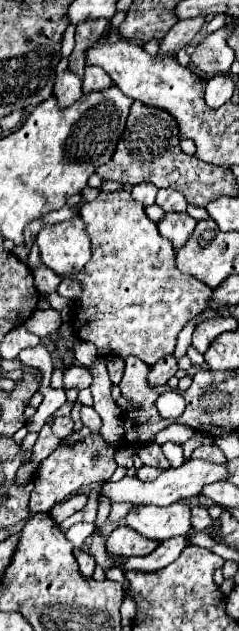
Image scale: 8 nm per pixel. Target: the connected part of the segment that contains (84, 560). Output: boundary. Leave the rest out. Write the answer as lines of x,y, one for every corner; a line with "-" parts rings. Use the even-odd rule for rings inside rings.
74,549
74,557
76,557
78,565
80,565
80,573
86,575
86,577
92,577
92,571
94,571
96,561
90,555
86,555
82,549

